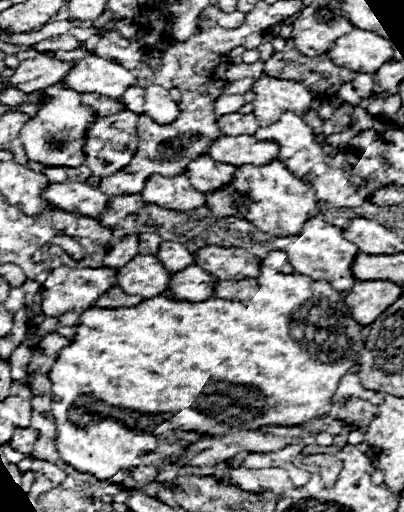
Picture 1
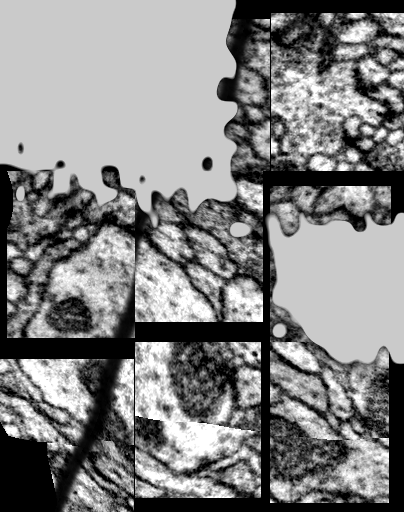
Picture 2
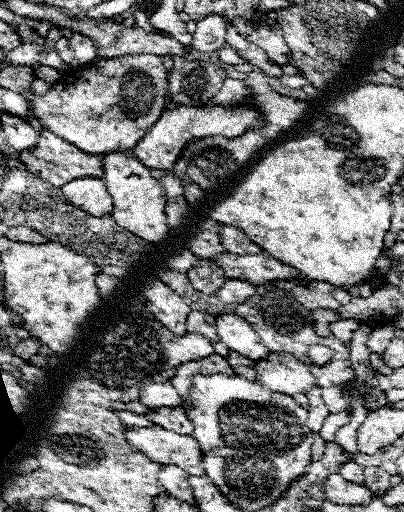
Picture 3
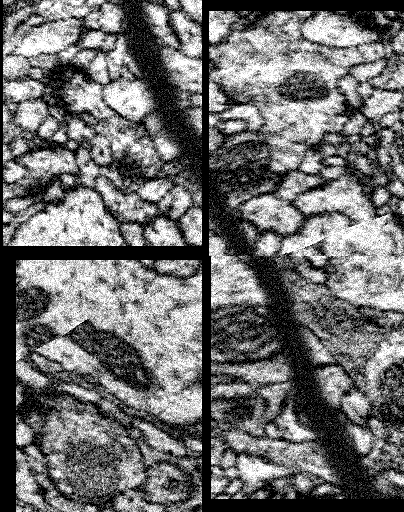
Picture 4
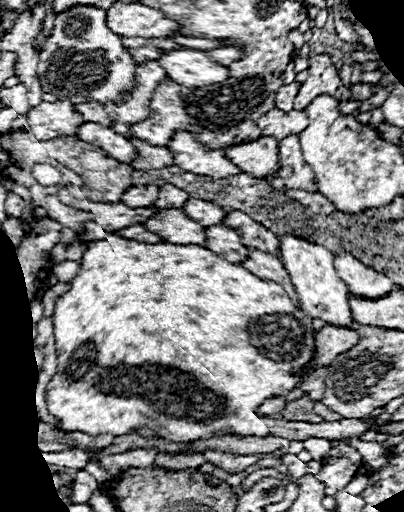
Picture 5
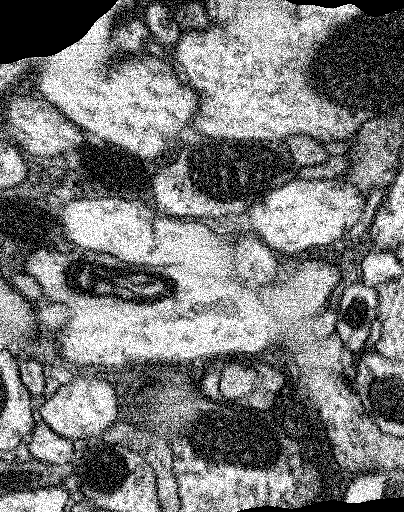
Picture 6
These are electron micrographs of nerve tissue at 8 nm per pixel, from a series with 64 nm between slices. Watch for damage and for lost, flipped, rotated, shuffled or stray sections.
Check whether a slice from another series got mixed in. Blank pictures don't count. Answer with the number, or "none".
6

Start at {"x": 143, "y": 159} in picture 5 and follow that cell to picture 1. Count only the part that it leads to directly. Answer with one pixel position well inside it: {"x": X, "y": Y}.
{"x": 118, "y": 208}

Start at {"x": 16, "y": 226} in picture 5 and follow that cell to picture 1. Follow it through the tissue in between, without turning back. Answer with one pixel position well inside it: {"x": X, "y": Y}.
{"x": 1, "y": 324}

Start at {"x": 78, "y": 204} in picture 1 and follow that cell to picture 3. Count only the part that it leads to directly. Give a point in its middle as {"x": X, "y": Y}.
{"x": 236, "y": 334}

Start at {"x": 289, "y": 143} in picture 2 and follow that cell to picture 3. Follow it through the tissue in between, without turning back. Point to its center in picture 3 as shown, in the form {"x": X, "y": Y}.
{"x": 91, "y": 464}

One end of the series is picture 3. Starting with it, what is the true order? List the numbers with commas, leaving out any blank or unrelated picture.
3, 4, 5, 2, 1

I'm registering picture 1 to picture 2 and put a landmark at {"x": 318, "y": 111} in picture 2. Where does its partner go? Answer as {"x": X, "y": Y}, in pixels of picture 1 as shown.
{"x": 202, "y": 62}

